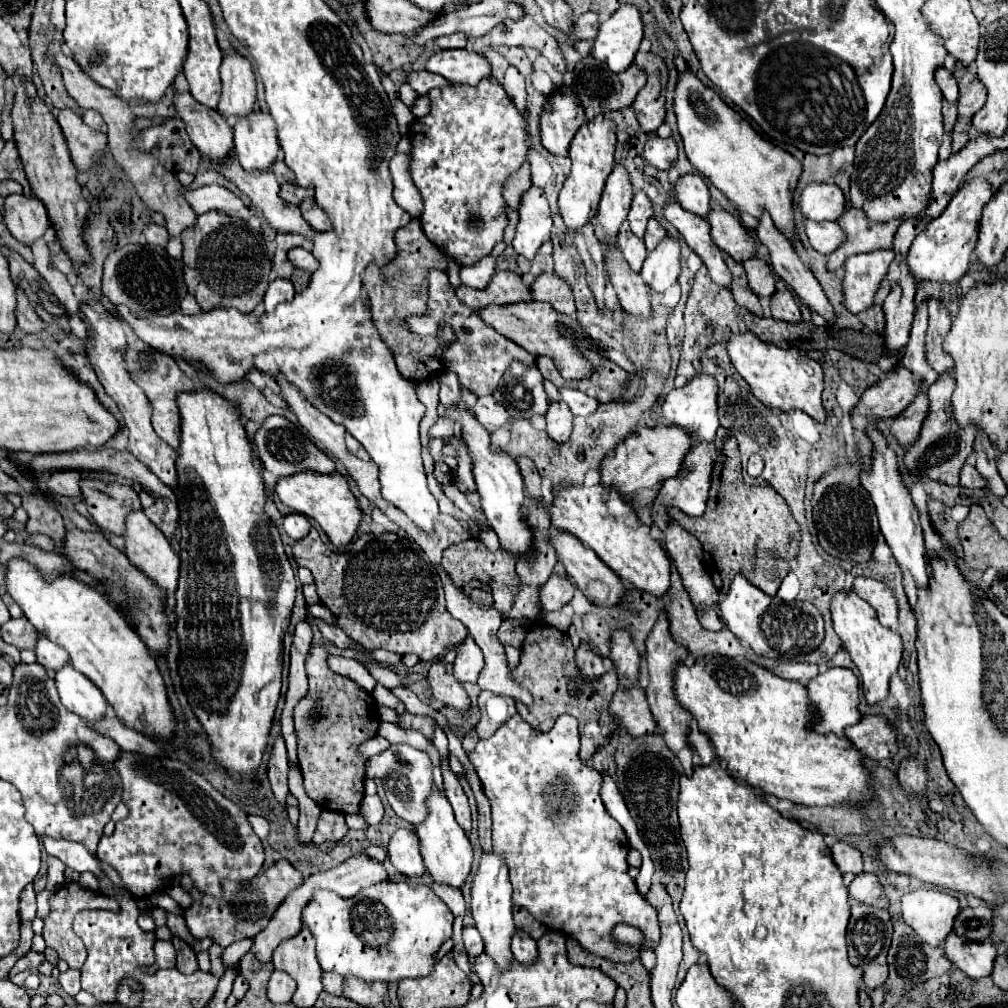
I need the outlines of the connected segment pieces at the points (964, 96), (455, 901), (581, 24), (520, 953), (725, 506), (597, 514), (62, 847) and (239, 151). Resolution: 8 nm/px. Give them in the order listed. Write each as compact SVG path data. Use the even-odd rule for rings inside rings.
M962 64L956 66L954 78L958 80L960 86L960 98L958 98L958 120L952 130L952 150L958 152L970 140L968 130L972 126L972 116L984 106L988 92L984 84L978 80L978 76L972 74L968 68L964 68Z
M432 884L432 890L452 910L454 916L464 916L466 904L464 904L464 898L462 898L460 890L450 888L450 886L442 886L442 884Z
M582 14L580 18L576 18L576 34L582 38L582 40L588 40L588 42L594 42L596 38L596 32L598 32L598 14Z
M516 932L516 936L512 938L512 954L518 962L522 962L524 966L528 964L534 964L536 962L536 956L538 956L538 948L536 948L536 942L524 934L524 932Z
M718 428L718 438L724 446L718 450L712 466L712 486L706 512L700 518L692 518L676 506L668 506L666 512L702 542L706 566L710 568L708 572L722 596L728 594L728 584L736 574L742 574L750 584L774 596L780 588L780 582L788 574L790 560L794 560L798 554L800 526L796 524L786 500L776 494L770 484L764 482L752 486L744 482L736 438L726 428Z
M600 484L592 488L558 488L554 490L554 502L548 506L552 524L564 532L574 534L584 546L592 548L602 562L606 562L622 580L636 586L642 592L664 596L670 588L670 558L652 538L648 526L640 526L636 512L622 498Z
M42 838L42 844L44 844L44 850L50 854L50 856L56 856L60 858L64 864L68 864L70 868L74 870L90 870L94 872L96 876L100 876L100 866L96 862L96 858L78 842L68 842L68 840L48 840L48 838Z
M254 108L248 120L240 120L234 128L234 150L244 170L268 170L280 150L272 116Z

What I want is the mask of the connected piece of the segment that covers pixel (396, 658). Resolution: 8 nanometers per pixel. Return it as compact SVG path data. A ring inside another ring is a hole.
M378 649L375 651L365 650L365 654L371 659L386 665L395 665L401 661L401 656L395 653L388 652L384 649Z

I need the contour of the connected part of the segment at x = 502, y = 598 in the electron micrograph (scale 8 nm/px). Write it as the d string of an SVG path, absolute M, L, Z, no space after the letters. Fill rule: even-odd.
M466 540L462 544L450 546L444 552L442 558L442 566L444 570L448 570L448 574L452 576L452 580L456 580L458 584L470 582L474 578L478 578L480 582L488 582L492 588L492 596L494 596L494 606L496 610L506 616L508 610L512 608L512 596L518 592L518 576L516 576L516 560L502 552L502 548L498 548L496 552L490 552L482 542L478 540Z

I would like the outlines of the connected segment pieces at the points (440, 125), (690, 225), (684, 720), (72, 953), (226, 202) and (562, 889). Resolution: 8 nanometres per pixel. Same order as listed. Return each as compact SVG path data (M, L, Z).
M492 78L482 80L478 88L462 84L436 88L428 94L428 98L432 100L430 114L416 120L410 128L410 172L424 198L424 212L420 216L422 230L428 240L456 264L474 266L484 256L492 254L492 248L502 240L504 228L508 224L502 184L526 160L528 148L524 144L524 118L514 106L514 102L506 96L504 88Z
M678 202L668 204L664 208L664 216L678 228L684 242L704 260L712 282L722 288L730 288L732 274L724 262L724 252L710 238L710 224L700 216L684 210Z
M660 616L660 620L656 622L654 630L650 632L650 636L646 640L646 666L648 666L648 674L650 674L650 684L646 688L646 696L648 696L648 704L650 704L650 710L652 710L658 726L664 730L664 740L666 740L668 748L676 754L688 744L686 736L688 736L688 728L690 728L690 712L684 712L684 708L680 708L680 704L676 704L676 696L672 696L672 672L676 670L676 664L686 660L686 656L688 656L688 650L672 640L666 616Z
M76 882L64 884L64 886L58 888L56 892L52 892L52 896L50 896L50 912L48 912L48 916L44 918L44 932L42 932L42 936L44 936L44 940L46 940L46 946L48 946L48 948L54 948L54 950L58 952L58 956L68 962L70 968L82 968L82 964L86 962L86 948L84 948L82 940L72 932L74 914L80 912L82 908L120 910L120 904L116 904L114 898L108 898L108 896L104 896L102 892L86 890L86 888L82 888L80 884L76 884Z
M202 186L198 190L184 188L182 194L196 214L204 214L208 210L218 210L218 212L224 212L224 214L236 216L236 218L250 216L248 206L234 192L230 192L224 186Z
M520 714L512 716L508 722L504 722L488 740L482 740L476 744L476 748L468 754L480 782L482 782L482 788L484 788L484 794L488 796L490 804L492 804L492 846L496 850L498 856L504 856L504 862L508 864L508 878L512 882L512 902L516 906L522 906L526 908L536 920L540 920L540 924L544 924L548 930L554 930L554 932L564 932L566 936L574 938L582 948L586 948L588 952L592 954L598 954L602 958L608 958L608 960L614 960L614 962L632 962L636 958L640 958L640 952L636 952L636 948L632 948L630 944L620 944L620 940L616 940L612 936L612 928L616 924L628 924L628 926L634 926L634 928L640 928L640 932L644 932L644 944L648 944L648 948L656 948L656 944L660 942L660 930L658 930L658 920L656 920L656 910L644 900L644 896L640 896L640 892L636 890L636 884L632 882L632 878L628 876L628 864L626 864L626 854L630 850L630 844L628 844L628 838L622 830L622 826L606 812L604 804L602 804L602 798L600 798L600 774L586 766L580 756L580 734L578 734L578 720L574 716L558 716L554 728L550 732L540 732L540 730L534 730L528 722L524 722L520 718Z

